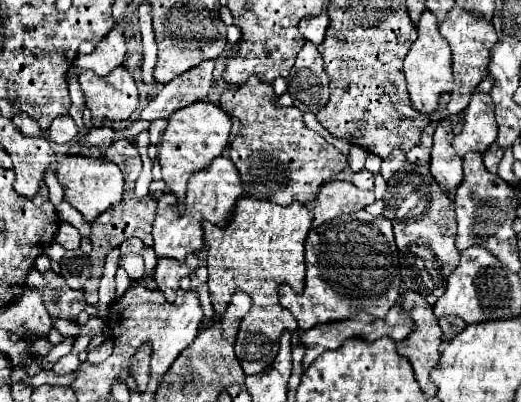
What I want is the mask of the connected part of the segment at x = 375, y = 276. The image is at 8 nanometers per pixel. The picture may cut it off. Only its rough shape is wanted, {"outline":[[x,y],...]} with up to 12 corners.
{"outline":[[365,211],[305,239],[301,331],[399,299],[391,221]]}

